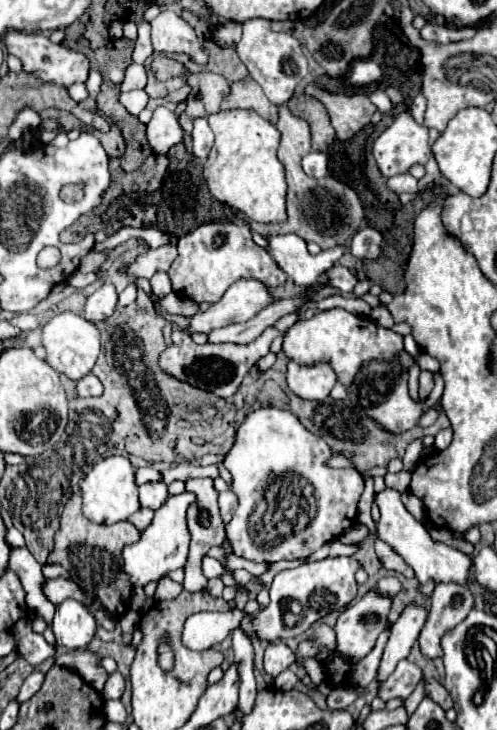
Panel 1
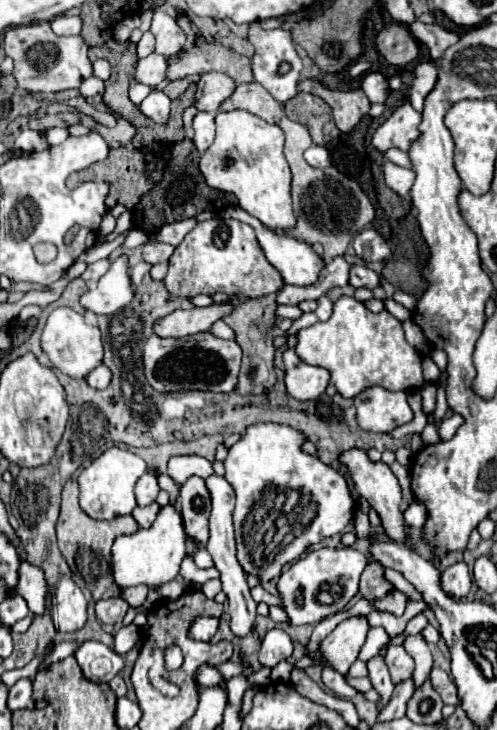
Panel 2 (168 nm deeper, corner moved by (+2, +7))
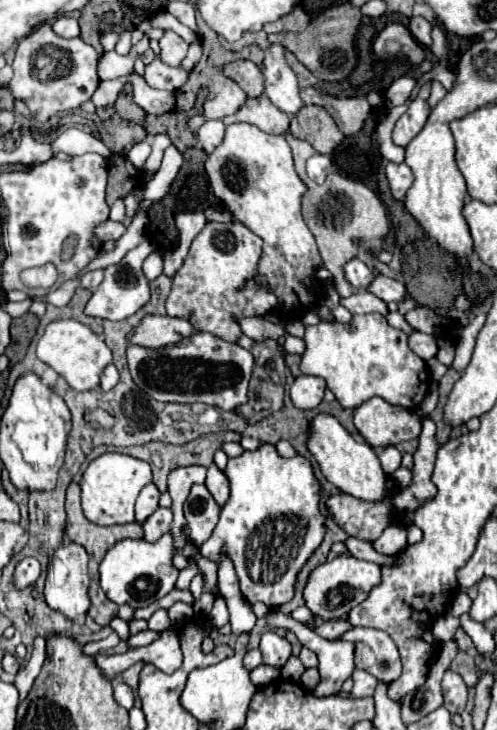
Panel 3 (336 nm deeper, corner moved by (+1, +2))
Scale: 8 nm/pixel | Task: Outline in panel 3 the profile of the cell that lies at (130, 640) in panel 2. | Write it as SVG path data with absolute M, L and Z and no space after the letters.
M144 630L144 632L132 634L132 636L128 638L128 646L130 646L130 648L136 648L136 646L146 646L146 644L150 644L156 636L158 636L158 632L152 632L152 630Z

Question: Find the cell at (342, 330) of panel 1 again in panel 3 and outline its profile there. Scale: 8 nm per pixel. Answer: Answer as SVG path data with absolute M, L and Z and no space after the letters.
M354 314L348 324L320 322L306 326L304 342L306 350L300 360L300 372L322 376L344 408L358 408L366 400L380 396L390 404L412 410L430 388L424 360L408 348L408 336L392 328L382 314Z

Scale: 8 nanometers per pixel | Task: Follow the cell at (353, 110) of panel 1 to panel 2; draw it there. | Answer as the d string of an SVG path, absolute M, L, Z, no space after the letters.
M307 79L299 83L299 91L321 97L333 109L333 119L343 133L349 133L369 111L369 99L361 89L337 91L323 87L319 81Z

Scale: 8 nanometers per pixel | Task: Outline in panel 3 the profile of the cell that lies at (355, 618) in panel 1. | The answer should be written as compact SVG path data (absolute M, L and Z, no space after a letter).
M270 611L266 614L266 622L274 628L283 628L290 630L300 638L302 646L308 650L316 652L320 664L320 684L314 690L316 696L330 696L336 694L344 680L352 676L354 672L354 648L356 644L346 642L346 640L326 640L318 636L316 632L308 630L304 624L296 622L288 614L282 614L281 611Z

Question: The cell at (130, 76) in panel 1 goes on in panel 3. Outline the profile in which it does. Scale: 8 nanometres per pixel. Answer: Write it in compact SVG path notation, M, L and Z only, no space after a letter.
M154 60L146 66L146 74L144 80L152 86L152 88L162 88L162 90L178 90L188 78L188 72L182 68L172 68L168 64L164 64L162 60Z

